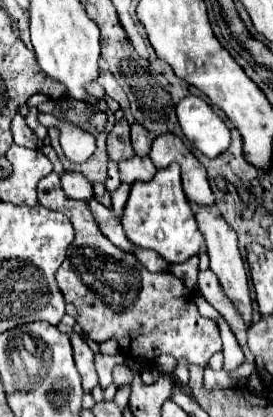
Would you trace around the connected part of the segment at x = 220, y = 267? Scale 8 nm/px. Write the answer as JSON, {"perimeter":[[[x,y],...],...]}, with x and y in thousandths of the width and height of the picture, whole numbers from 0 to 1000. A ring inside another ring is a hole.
{"perimeter":[[[725,496],[718,501],[718,530],[725,544],[755,573],[755,592],[762,592],[762,612],[769,612],[769,645],[799,659],[828,707],[850,717],[850,727],[864,731],[864,741],[879,741],[879,751],[894,755],[901,779],[916,779],[923,765],[923,722],[916,722],[916,698],[908,698],[908,669],[901,669],[901,645],[872,602],[872,568],[850,554],[850,544],[821,530],[821,520],[784,501],[784,496]]]}

